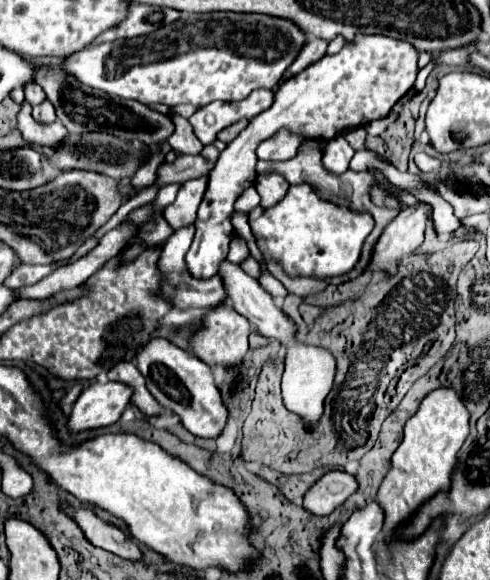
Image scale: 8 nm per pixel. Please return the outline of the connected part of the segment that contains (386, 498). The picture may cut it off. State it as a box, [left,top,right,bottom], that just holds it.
[378,388,470,536]

